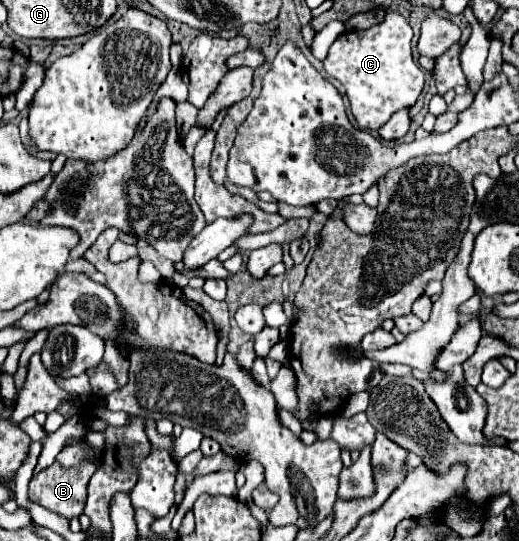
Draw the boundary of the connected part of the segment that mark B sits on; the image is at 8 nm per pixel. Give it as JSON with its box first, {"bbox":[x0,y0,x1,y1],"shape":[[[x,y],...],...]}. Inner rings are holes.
{"bbox":[30,463,96,519],"shape":[[[52,463],[30,481],[30,499],[48,511],[72,519],[82,515],[86,505],[86,487],[96,471],[96,465],[86,465],[80,471],[64,469]]]}

